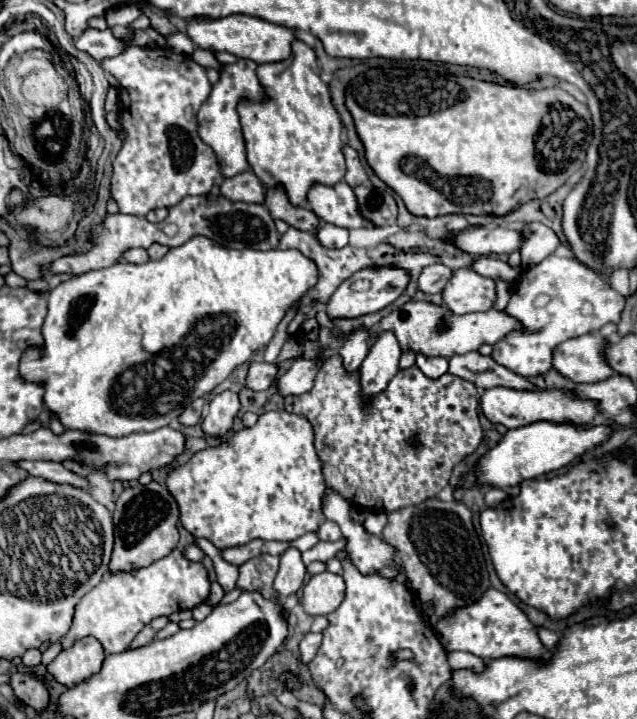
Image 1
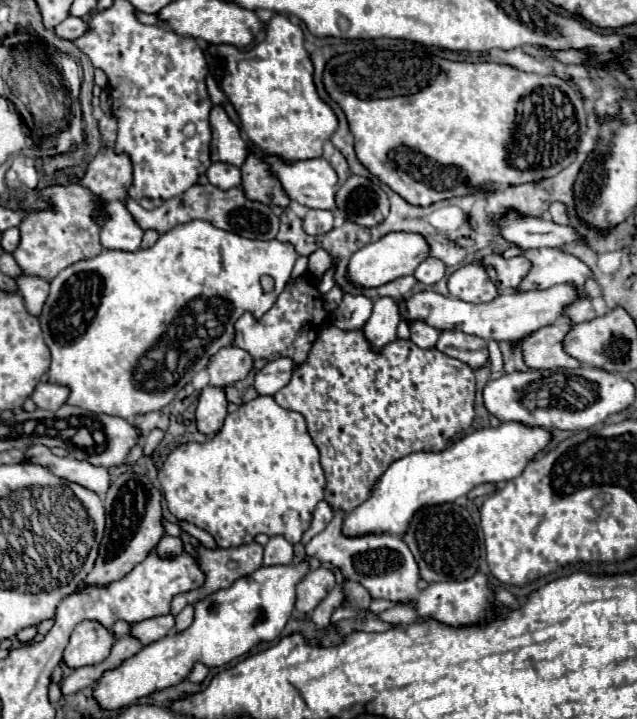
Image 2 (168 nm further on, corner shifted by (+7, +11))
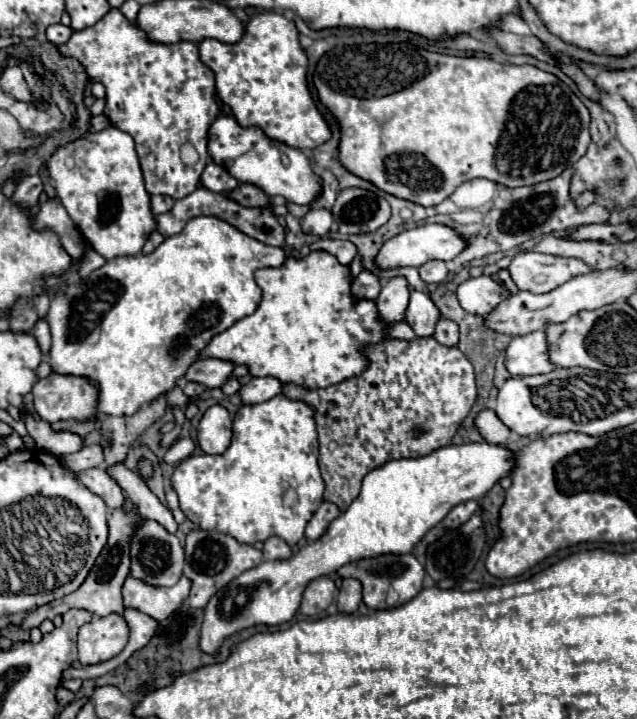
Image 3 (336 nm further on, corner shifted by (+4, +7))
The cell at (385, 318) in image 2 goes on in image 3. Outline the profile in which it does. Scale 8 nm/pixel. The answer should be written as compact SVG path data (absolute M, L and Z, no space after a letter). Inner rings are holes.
M405 277L389 279L377 297L377 307L379 307L381 319L387 323L401 321L405 317L409 293L411 293L411 289L409 289L409 283Z

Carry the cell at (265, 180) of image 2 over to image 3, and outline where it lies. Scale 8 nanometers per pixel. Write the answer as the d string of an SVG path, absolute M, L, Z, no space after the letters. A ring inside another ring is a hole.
M241 183L233 191L229 191L227 197L243 207L267 207L269 205L269 197L251 183Z

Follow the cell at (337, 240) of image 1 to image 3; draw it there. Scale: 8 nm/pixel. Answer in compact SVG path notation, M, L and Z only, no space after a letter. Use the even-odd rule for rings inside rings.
M311 207L309 213L301 219L303 231L309 235L317 235L317 237L325 237L329 233L331 223L333 223L331 211L327 211L323 207Z

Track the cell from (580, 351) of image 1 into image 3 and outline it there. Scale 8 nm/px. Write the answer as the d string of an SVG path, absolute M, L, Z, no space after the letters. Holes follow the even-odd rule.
M543 331L511 337L505 349L505 367L511 375L551 373L555 365L547 357L547 339Z

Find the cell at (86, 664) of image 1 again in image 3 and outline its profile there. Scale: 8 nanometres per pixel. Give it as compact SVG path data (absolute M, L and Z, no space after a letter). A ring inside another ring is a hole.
M111 613L97 617L79 629L79 661L81 665L95 665L107 661L123 651L129 639L129 625L123 615Z

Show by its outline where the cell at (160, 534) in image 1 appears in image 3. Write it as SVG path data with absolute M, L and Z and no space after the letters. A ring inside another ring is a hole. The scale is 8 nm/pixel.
M127 501L121 509L111 511L111 515L107 517L107 523L109 523L109 541L103 547L99 559L95 561L95 565L93 565L91 573L87 575L87 579L83 581L83 585L77 591L31 611L23 619L19 629L39 627L45 619L53 619L55 615L63 615L69 609L85 609L85 611L89 611L91 615L97 615L97 617L103 617L103 615L109 615L109 613L123 613L125 607L123 607L123 599L121 599L121 585L129 575L129 539L131 539L133 529L139 525L139 511L131 501Z

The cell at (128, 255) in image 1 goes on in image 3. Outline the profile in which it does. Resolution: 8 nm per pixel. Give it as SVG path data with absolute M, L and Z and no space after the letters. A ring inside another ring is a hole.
M117 127L85 133L79 139L57 147L47 161L47 167L55 181L57 197L99 255L115 259L141 253L147 237L155 231L155 215L151 211L151 195L145 191L131 135Z

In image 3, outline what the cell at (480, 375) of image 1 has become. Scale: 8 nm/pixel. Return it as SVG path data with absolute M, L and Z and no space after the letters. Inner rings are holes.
M439 317L437 325L435 325L433 337L435 337L441 345L453 347L453 345L457 345L457 341L459 341L459 327L455 325L455 321L445 319L445 317Z

